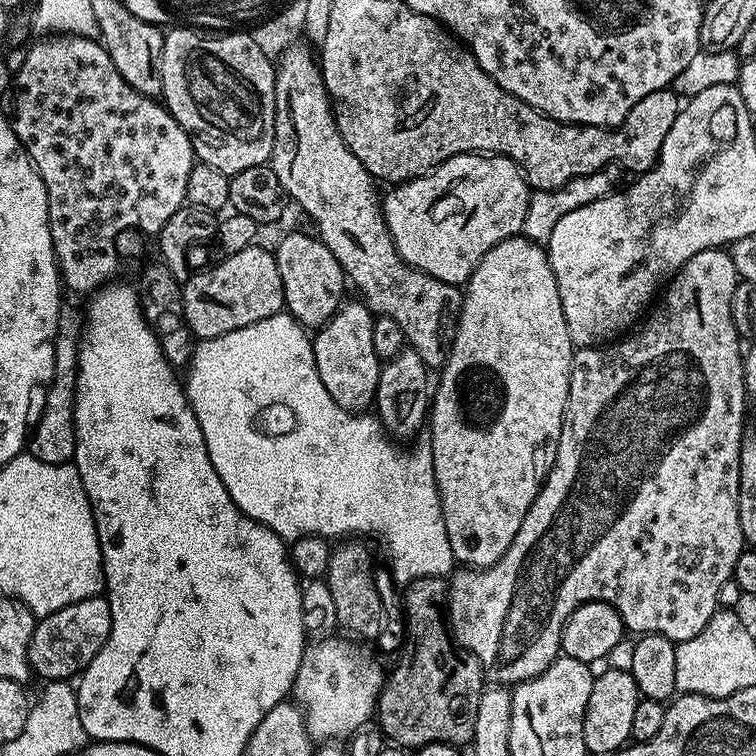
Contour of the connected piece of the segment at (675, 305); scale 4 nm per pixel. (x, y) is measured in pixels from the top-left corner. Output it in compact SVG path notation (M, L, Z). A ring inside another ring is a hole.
M724 248L702 250L694 254L694 258L690 258L690 262L681 266L680 271L668 281L658 303L643 317L635 331L607 346L576 348L573 351L564 425L556 461L550 474L544 479L544 487L534 498L526 518L522 518L522 526L518 526L518 534L514 534L510 550L506 550L506 554L502 554L502 558L498 558L498 562L494 562L494 566L489 568L460 570L460 573L457 571L448 585L446 619L455 643L464 652L474 653L484 669L485 677L493 685L515 686L542 674L542 670L549 668L556 657L561 655L560 639L570 614L574 614L578 606L595 600L610 605L622 618L629 633L657 632L673 642L694 638L694 634L700 633L702 626L706 626L706 622L710 622L710 618L718 611L718 590L722 590L722 582L732 579L734 562L738 562L738 554L746 548L742 526L738 526L738 466L740 443L746 434L746 389L742 348L740 352L742 339L736 332L734 318L731 317L731 299L734 298L737 283L738 273L731 251Z

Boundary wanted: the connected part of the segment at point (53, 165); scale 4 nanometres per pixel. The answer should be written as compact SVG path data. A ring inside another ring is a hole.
M48 34L29 50L20 64L20 69L14 72L14 92L16 88L16 116L14 112L14 127L16 137L28 151L28 157L36 168L36 173L48 191L48 225L52 235L52 245L56 251L56 262L60 269L60 278L65 289L72 292L95 293L113 279L112 276L120 268L121 253L116 247L118 234L138 231L145 234L159 234L162 226L179 208L185 207L187 201L187 183L193 164L197 163L196 153L192 150L192 138L178 121L164 107L159 99L144 96L110 62L110 54L106 54L104 45L99 39L91 36L69 36L67 34Z

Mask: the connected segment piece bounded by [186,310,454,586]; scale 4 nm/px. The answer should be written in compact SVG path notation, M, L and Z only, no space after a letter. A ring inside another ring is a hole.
M281 310L270 318L262 318L262 322L254 322L250 326L230 330L230 334L222 334L218 338L210 338L209 340L200 340L193 347L192 358L186 365L187 372L188 404L198 418L198 426L202 426L202 438L206 438L206 450L210 454L210 462L214 462L216 476L222 478L222 486L225 492L230 494L235 508L242 510L260 524L266 525L271 532L278 534L280 539L285 542L291 542L303 536L352 538L360 534L356 532L377 532L384 539L384 544L388 547L388 556L392 559L392 564L390 563L392 579L400 586L413 584L418 578L426 578L427 576L447 577L453 571L454 561L450 550L450 538L446 534L446 522L440 505L440 491L432 469L431 447L424 443L407 452L404 446L389 437L388 433L384 431L383 424L375 415L342 410L342 406L338 406L338 402L334 402L334 398L330 398L326 386L322 386L322 378L318 374L309 333L293 316L288 315L287 311Z

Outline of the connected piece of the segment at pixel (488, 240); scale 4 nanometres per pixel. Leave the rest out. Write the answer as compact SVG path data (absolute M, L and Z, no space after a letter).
M487 153L454 155L428 174L401 181L391 188L394 189L381 199L381 212L396 253L412 268L457 286L467 283L478 261L498 242L523 231L532 193L515 160Z

